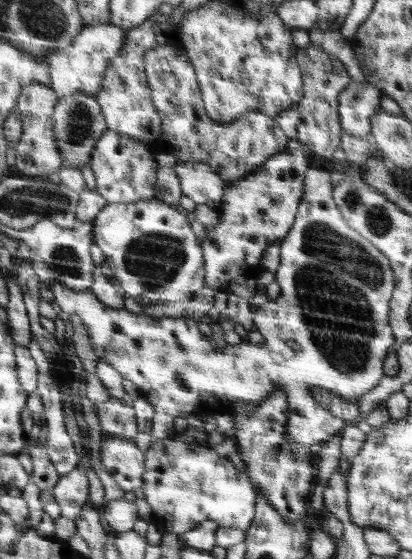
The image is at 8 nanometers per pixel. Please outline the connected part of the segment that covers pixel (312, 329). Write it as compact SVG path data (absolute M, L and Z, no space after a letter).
M310 167L305 172L305 190L304 198L301 199L301 204L297 208L296 222L292 226L289 234L285 236L280 242L280 260L278 268L275 270L275 281L281 288L281 293L276 300L271 303L266 303L263 306L253 307L253 321L254 326L264 337L264 345L254 345L252 343L239 343L235 346L226 345L225 349L216 349L214 347L214 340L210 340L210 336L206 336L206 332L202 332L202 324L197 323L197 318L174 318L174 317L162 317L154 318L154 316L148 316L141 313L132 313L124 309L112 308L106 305L100 298L94 296L94 293L90 289L84 291L74 291L73 289L60 286L58 282L54 282L54 286L50 288L55 295L54 303L57 303L62 311L66 314L78 314L83 320L85 329L88 331L92 344L95 350L95 354L99 360L105 361L110 364L120 376L124 379L128 379L132 383L136 384L139 393L144 397L146 401L149 401L154 405L156 413L154 415L154 427L151 431L153 440L156 439L168 439L176 436L174 431L174 418L178 416L182 417L183 414L207 414L213 415L220 411L228 409L230 404L234 402L243 401L246 404L258 404L263 403L271 396L283 396L289 402L289 422L286 425L286 437L285 440L288 444L294 444L294 446L306 446L310 447L316 443L324 444L336 435L336 433L342 432L347 422L342 418L336 418L332 416L330 411L324 410L312 397L312 387L319 387L328 389L340 395L342 400L346 403L358 404L362 396L368 395L375 387L378 386L378 382L381 382L382 376L385 372L382 372L382 362L385 362L389 348L394 346L395 338L393 336L392 326L388 326L388 307L390 299L392 298L392 292L396 289L396 277L394 276L393 269L389 263L389 257L379 250L374 244L370 244L370 241L365 237L360 236L358 232L354 232L354 228L350 228L341 209L338 204L332 198L332 180L330 174L324 169L318 169Z

